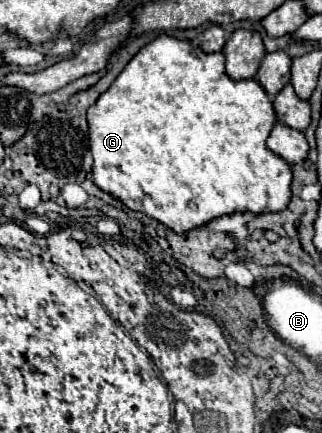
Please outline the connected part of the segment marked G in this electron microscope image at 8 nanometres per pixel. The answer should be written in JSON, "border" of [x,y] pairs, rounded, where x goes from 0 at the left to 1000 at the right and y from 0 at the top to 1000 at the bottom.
{"border":[[[494,81],[481,95],[450,104],[370,169],[370,178],[351,187],[351,196],[301,229],[295,242],[270,252],[270,284],[276,284],[276,344],[289,358],[289,423],[332,441],[339,450],[363,455],[388,478],[432,487],[500,520],[525,524],[543,538],[575,538],[606,524],[637,520],[655,506],[724,497],[724,492],[854,492],[879,487],[898,473],[904,460],[904,381],[891,381],[866,358],[854,358],[842,344],[829,344],[823,321],[842,307],[842,293],[854,289],[854,256],[835,219],[817,210],[817,201],[786,182],[748,182],[724,187],[699,169],[699,132],[693,122],[630,122],[618,109],[599,109],[587,95],[556,95],[525,81]]]}

